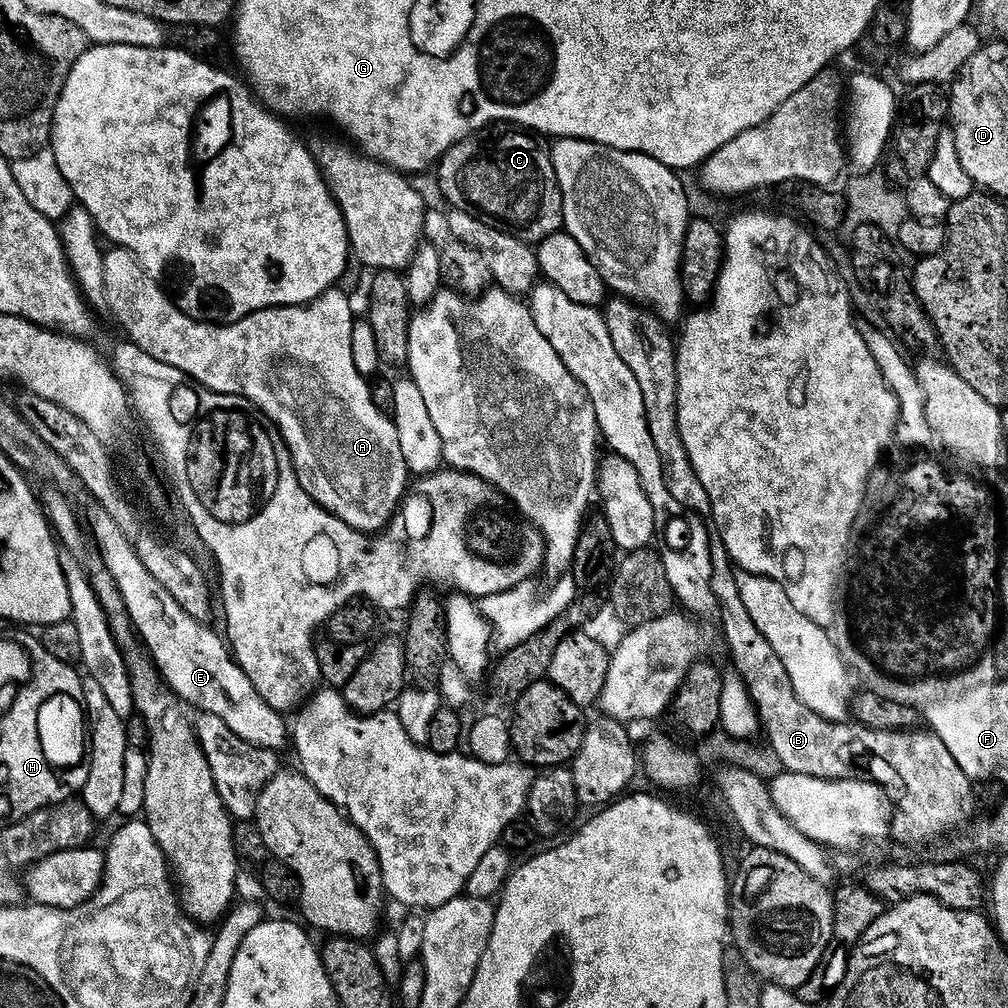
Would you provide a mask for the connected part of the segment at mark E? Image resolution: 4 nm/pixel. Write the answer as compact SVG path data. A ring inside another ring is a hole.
M90 498L84 504L84 516L94 539L96 546L101 554L101 558L115 584L118 586L119 593L122 594L125 617L129 619L129 625L133 628L135 635L144 642L143 647L148 651L153 665L157 668L164 684L169 688L173 695L176 695L183 703L187 702L196 707L197 711L212 713L222 719L228 731L238 735L243 741L250 742L253 747L271 752L284 744L287 745L290 730L285 717L273 710L266 703L260 694L254 689L250 678L236 664L231 657L227 643L210 628L207 623L199 622L187 614L176 603L160 582L146 570L140 558L135 554L133 541L122 532L120 526L112 519L107 510L96 499Z

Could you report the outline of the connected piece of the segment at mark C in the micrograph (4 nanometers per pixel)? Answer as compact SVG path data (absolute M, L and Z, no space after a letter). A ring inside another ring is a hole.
M496 122L481 128L476 135L462 138L447 148L435 165L435 172L441 194L452 203L455 211L465 212L490 226L502 228L524 244L535 246L550 234L561 231L564 222L562 194L554 174L552 149L543 135L530 128L507 122Z

